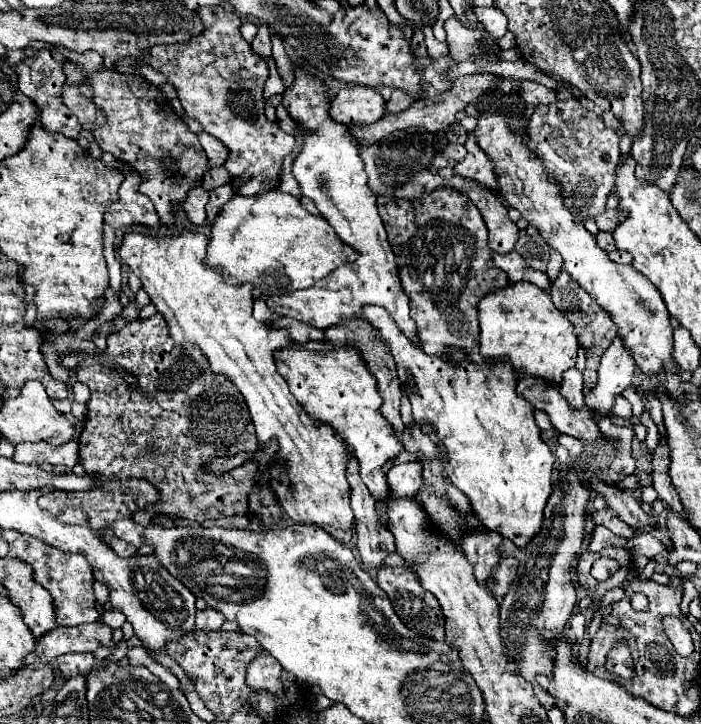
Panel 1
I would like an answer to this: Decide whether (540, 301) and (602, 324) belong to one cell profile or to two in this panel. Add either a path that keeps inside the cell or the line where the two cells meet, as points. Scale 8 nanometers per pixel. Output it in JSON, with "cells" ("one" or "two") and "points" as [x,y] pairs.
{"cells":"two","points":[[549,290],[554,305],[573,323],[574,331],[578,336],[579,346]]}

